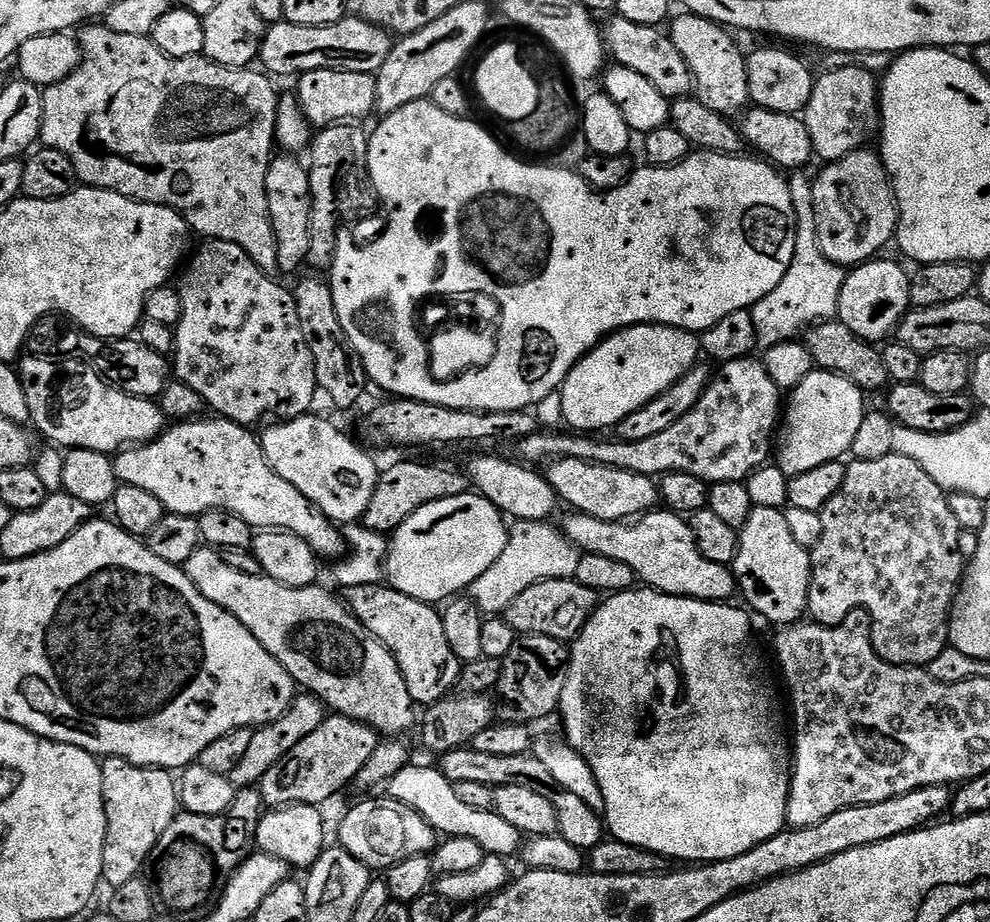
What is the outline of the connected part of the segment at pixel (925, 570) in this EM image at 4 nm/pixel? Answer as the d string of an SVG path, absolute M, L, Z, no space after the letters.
M893 454L886 458L878 458L875 462L853 459L851 463L846 467L846 478L838 494L834 494L834 498L830 498L830 502L826 502L826 506L819 513L822 520L822 536L818 539L818 544L810 549L812 577L810 578L807 615L815 623L831 626L841 624L851 612L863 610L867 612L869 621L871 621L872 648L883 660L891 664L926 666L934 662L934 658L938 658L938 654L942 654L944 648L949 647L948 617L952 614L952 603L956 600L956 592L960 589L960 581L964 579L966 571L966 561L958 550L958 538L962 529L950 510L949 493L940 488L938 482L934 482L934 478L930 478L930 474L926 474L926 470L922 470L922 466L918 466L918 462L914 462L914 458L909 456Z

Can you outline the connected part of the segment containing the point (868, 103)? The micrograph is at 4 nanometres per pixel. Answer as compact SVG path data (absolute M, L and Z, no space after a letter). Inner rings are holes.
M836 68L825 76L815 77L810 102L805 106L802 119L806 130L810 130L812 151L821 161L831 162L846 158L852 152L861 151L868 139L877 135L881 127L880 105L878 103L878 80L864 68Z

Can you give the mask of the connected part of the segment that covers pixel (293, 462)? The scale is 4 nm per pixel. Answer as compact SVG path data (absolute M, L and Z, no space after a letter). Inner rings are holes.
M309 414L293 420L269 423L264 436L259 437L264 448L264 461L281 478L290 482L290 486L297 488L311 502L312 507L319 508L329 520L340 526L357 523L363 517L366 506L370 506L370 498L374 498L378 467L376 468L375 462L346 433L339 432L330 421L316 415Z

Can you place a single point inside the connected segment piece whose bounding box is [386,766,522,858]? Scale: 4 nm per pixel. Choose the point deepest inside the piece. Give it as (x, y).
(425, 791)

